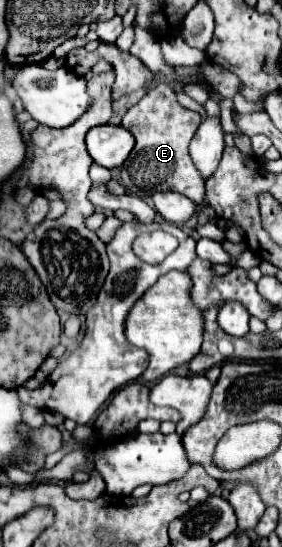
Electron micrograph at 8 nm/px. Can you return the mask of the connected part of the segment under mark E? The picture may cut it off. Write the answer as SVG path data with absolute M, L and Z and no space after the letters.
M157 84L123 116L123 128L127 128L137 144L129 154L129 160L121 166L121 182L133 196L149 200L157 192L179 192L201 204L205 200L205 178L195 168L189 156L189 142L201 122L199 113L177 104L175 90L169 84Z

